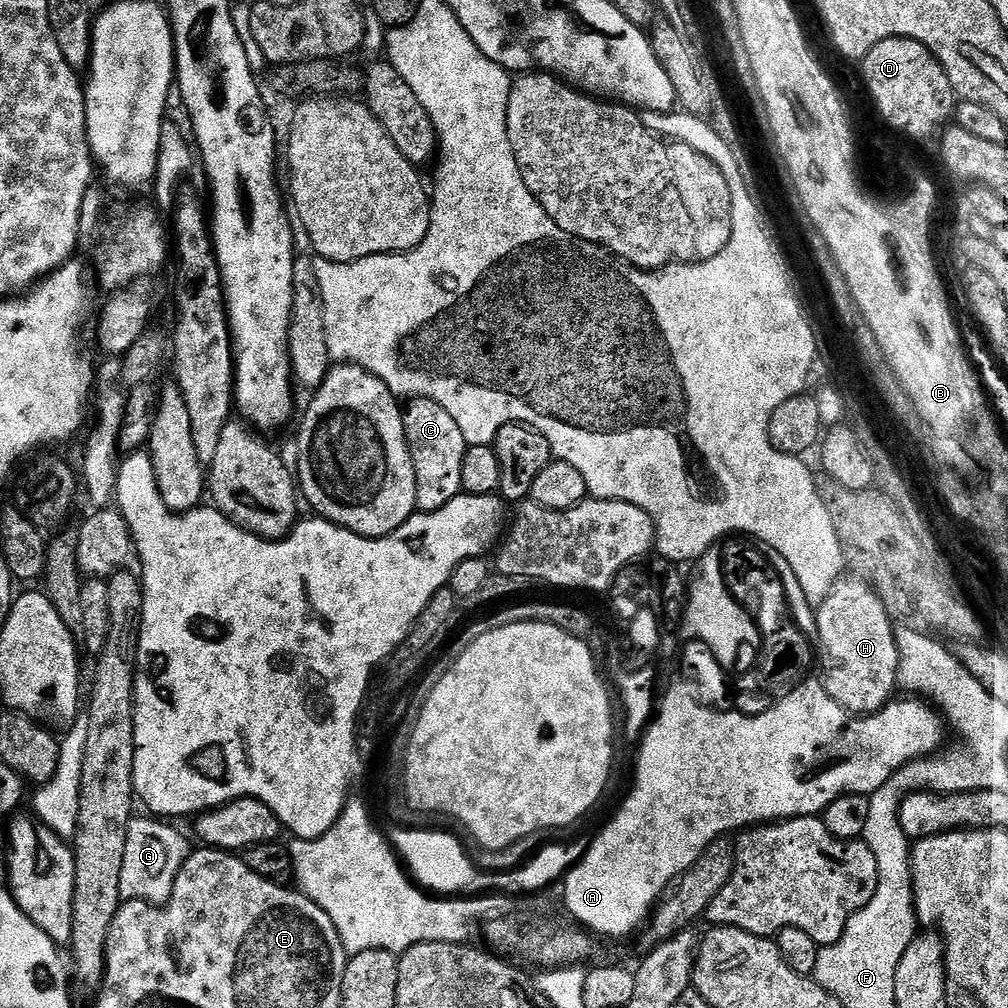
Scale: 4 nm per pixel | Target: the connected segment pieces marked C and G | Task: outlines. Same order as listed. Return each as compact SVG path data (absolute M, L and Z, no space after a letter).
M413 397L407 401L407 404L409 408L406 408L404 412L404 433L407 436L412 463L418 466L422 464L421 460L425 460L433 468L433 470L422 468L419 473L416 485L416 506L420 512L436 512L461 493L463 456L466 454L468 445L454 418L432 399Z
M133 818L128 827L126 850L122 858L122 873L124 873L124 892L128 892L128 900L145 900L151 904L165 904L174 890L174 882L182 870L190 851L188 840L176 828L167 828L167 823L156 818L140 820Z

